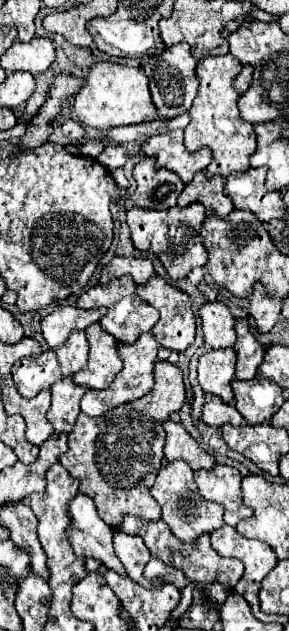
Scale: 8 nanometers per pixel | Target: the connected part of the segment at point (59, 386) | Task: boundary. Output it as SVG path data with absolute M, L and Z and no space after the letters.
M72 377L56 381L52 387L52 405L48 411L48 421L58 433L72 433L76 417L80 415L80 399L88 391L82 385L76 385Z

